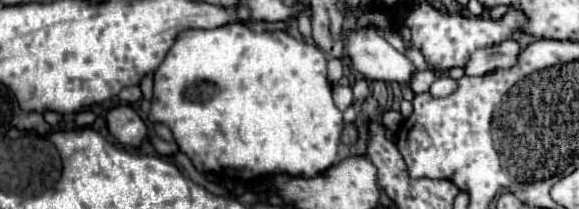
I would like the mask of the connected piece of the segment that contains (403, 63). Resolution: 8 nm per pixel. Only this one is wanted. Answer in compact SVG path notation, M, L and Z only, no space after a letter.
M347 29L345 53L355 71L365 79L409 83L415 73L413 63L399 51L395 51L377 29Z

